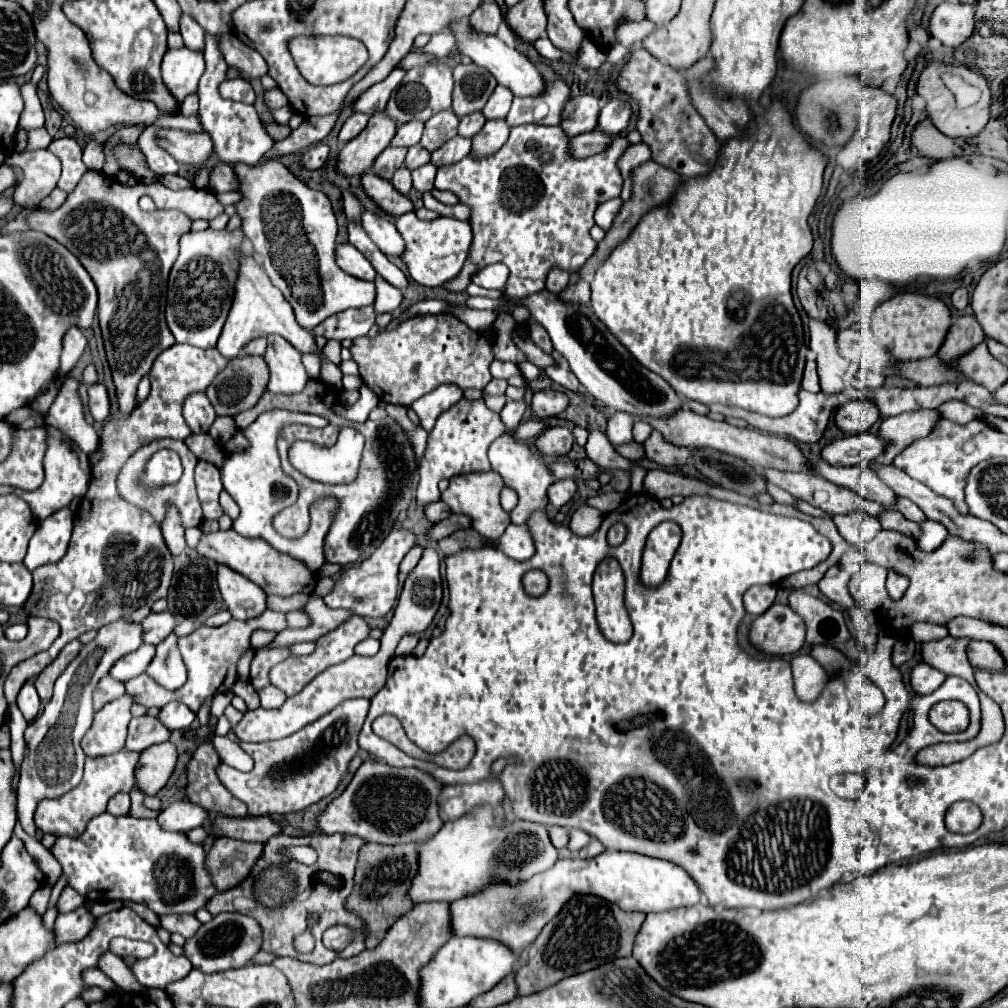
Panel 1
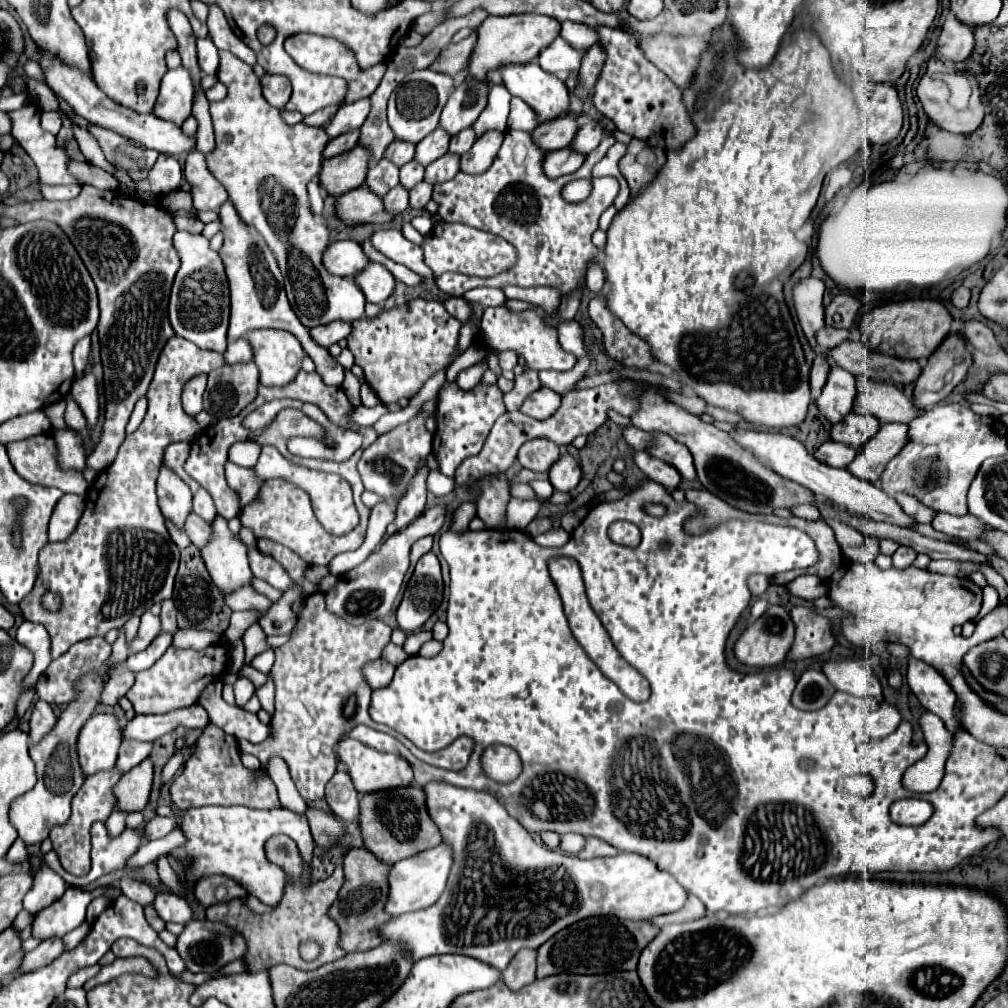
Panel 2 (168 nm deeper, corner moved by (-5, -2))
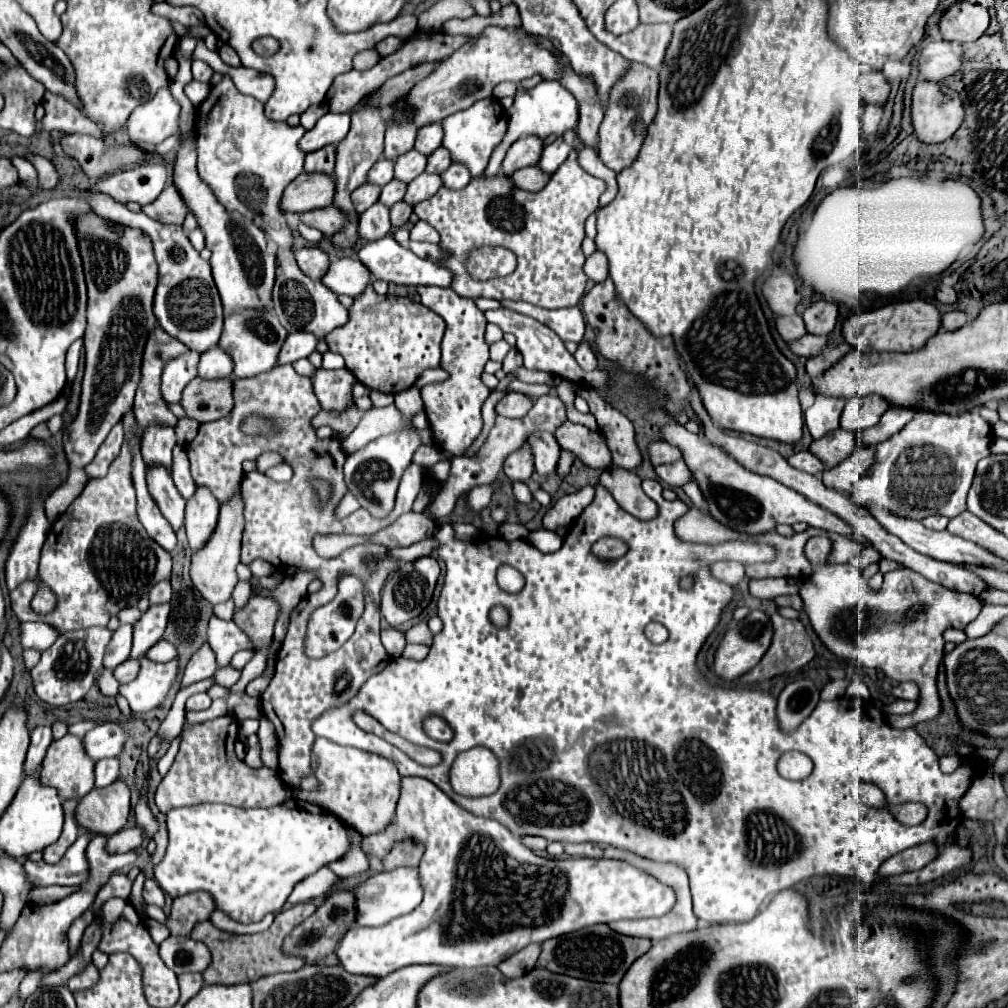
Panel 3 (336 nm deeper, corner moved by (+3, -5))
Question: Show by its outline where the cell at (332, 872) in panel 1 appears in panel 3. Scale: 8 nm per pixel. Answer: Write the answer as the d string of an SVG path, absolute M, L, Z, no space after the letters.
M312 901L294 905L294 907L286 907L284 911L280 911L276 915L270 929L266 929L262 933L254 933L254 935L236 935L236 933L220 931L218 927L212 925L210 919L196 923L190 937L206 943L212 951L212 963L204 971L204 981L206 983L220 983L220 985L236 985L236 983L246 983L246 981L252 983L264 975L272 975L272 973L280 973L280 971L296 971L296 969L304 967L306 961L302 957L292 957L292 955L284 953L282 941L284 941L284 935L288 935L296 925L300 925L316 909L318 907Z

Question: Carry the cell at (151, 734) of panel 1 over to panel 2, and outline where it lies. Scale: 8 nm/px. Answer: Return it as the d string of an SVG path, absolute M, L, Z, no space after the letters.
M122 742L116 768L124 774L134 766L138 766L142 760L146 760L150 752L152 752L152 742Z

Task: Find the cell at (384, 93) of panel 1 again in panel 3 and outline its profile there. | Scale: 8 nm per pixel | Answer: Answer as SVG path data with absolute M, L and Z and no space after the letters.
M326 113L314 129L300 139L300 149L310 153L326 145L338 145L350 131L350 113Z

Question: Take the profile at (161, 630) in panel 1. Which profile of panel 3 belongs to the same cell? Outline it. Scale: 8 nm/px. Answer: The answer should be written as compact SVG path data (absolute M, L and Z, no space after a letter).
M122 625L118 631L112 635L112 641L106 649L104 655L104 667L106 669L116 669L120 663L124 663L130 657L132 649L132 625Z

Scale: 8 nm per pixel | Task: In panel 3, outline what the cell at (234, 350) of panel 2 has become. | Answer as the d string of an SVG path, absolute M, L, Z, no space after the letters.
M212 347L210 351L204 351L200 355L198 363L198 375L204 379L218 379L218 377L230 377L232 375L232 357L224 353L220 347Z

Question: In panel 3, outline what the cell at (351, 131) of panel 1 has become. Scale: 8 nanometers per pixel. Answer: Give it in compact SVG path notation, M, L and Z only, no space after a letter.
M326 145L322 149L316 149L306 155L304 171L306 173L334 173L334 163L336 163L336 145Z

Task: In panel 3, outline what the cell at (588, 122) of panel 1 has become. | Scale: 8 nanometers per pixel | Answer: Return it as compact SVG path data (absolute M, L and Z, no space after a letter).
M522 137L520 141L516 141L508 149L508 153L502 161L502 171L506 175L512 175L514 171L518 171L522 167L538 165L542 151L544 151L544 139L540 139L540 137Z

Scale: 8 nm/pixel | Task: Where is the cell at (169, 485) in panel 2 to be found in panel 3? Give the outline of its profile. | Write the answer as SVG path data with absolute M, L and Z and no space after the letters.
M150 427L142 437L142 459L148 469L172 469L172 449L178 445L176 433L170 427Z

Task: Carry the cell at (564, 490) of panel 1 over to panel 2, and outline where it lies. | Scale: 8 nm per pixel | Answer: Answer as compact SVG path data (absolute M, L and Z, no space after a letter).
M562 452L560 458L550 466L548 476L556 490L568 492L580 482L580 466L572 454Z

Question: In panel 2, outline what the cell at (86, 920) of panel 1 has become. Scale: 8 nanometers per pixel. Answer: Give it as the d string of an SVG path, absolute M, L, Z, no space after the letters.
M50 938L50 940L44 940L40 942L32 952L24 954L24 960L20 964L20 970L16 970L16 976L18 974L26 974L26 972L32 972L32 970L38 970L42 966L48 966L54 958L58 958L60 954L64 952L64 944L60 938Z

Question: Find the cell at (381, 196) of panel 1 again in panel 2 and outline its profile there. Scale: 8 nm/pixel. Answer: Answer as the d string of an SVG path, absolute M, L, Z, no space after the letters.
M356 188L346 192L334 200L336 216L346 226L360 224L384 224L390 222L392 216L384 210L382 198L372 194L368 188Z

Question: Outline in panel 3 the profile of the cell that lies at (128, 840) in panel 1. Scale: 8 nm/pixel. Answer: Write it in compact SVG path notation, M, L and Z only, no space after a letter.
M80 831L76 843L66 851L66 855L56 865L48 865L44 861L24 861L24 869L28 879L38 887L48 885L82 885L88 881L88 859L86 847L90 843L90 831Z

